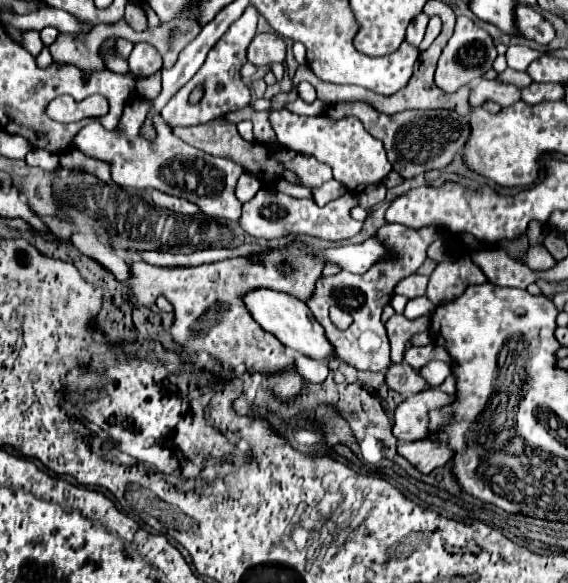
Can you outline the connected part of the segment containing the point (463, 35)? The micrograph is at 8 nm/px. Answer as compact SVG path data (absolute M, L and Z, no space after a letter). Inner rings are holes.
M459 16L457 24L455 24L455 32L451 36L451 40L447 42L447 46L443 48L443 54L437 62L437 72L435 72L435 84L447 92L453 94L457 92L461 86L483 78L483 74L491 68L493 60L497 58L497 50L493 44L493 38L481 30L479 26L475 26L469 18Z

